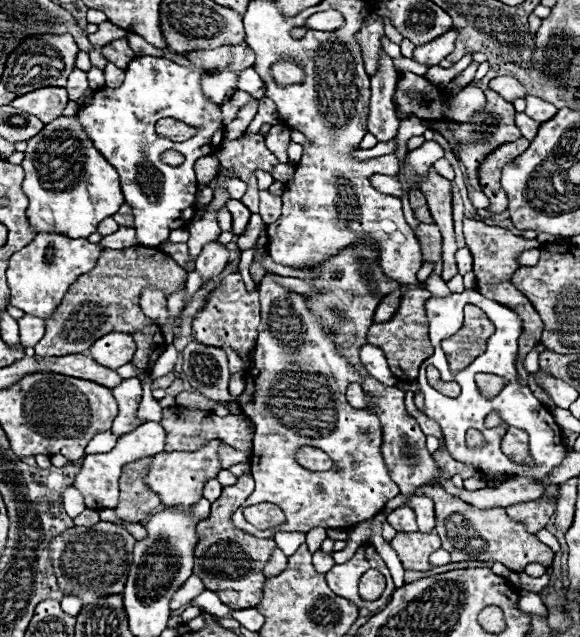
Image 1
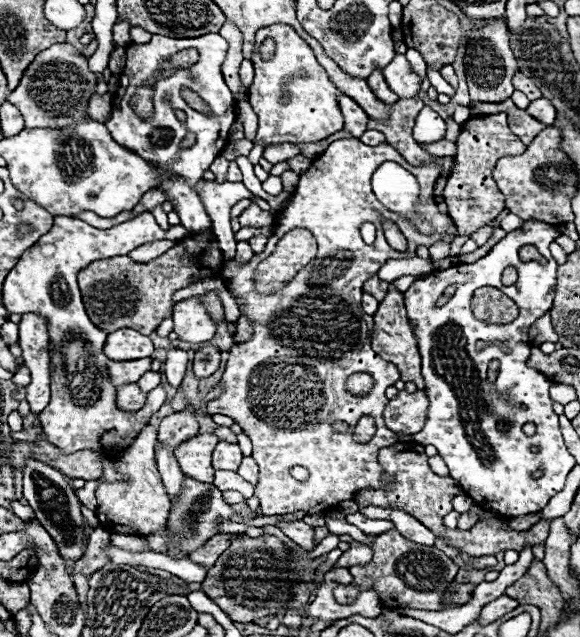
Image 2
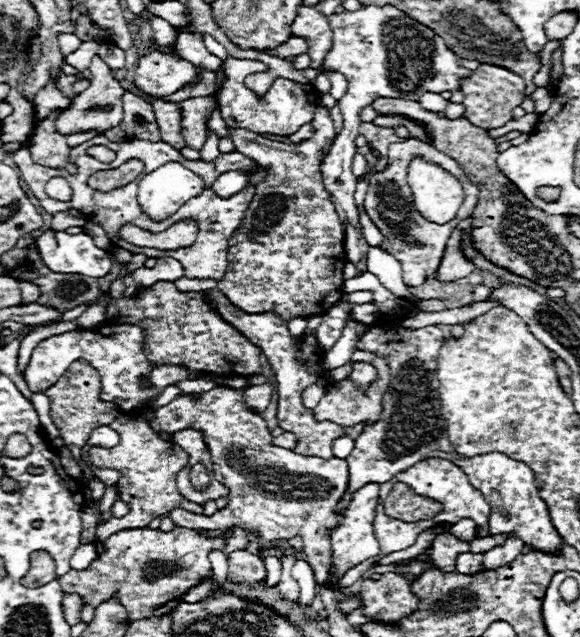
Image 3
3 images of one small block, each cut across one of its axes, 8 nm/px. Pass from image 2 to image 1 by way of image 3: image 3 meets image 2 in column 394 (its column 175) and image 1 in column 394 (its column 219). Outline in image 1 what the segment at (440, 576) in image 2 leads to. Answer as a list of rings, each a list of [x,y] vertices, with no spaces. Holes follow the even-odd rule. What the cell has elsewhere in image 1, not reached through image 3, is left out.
[[[398,532],[396,538],[390,542],[390,546],[398,552],[404,570],[426,572],[426,570],[432,570],[428,556],[440,548],[440,538],[436,532],[432,534]]]

